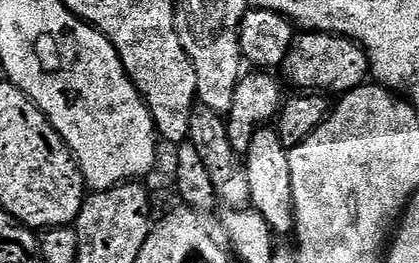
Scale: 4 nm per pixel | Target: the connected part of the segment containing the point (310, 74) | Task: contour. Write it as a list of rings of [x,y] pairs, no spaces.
[[[303,33],[293,41],[283,62],[281,74],[288,84],[291,82],[293,86],[300,87],[297,89],[303,93],[346,93],[364,86],[368,82],[370,70],[367,50],[352,39],[322,33]]]

